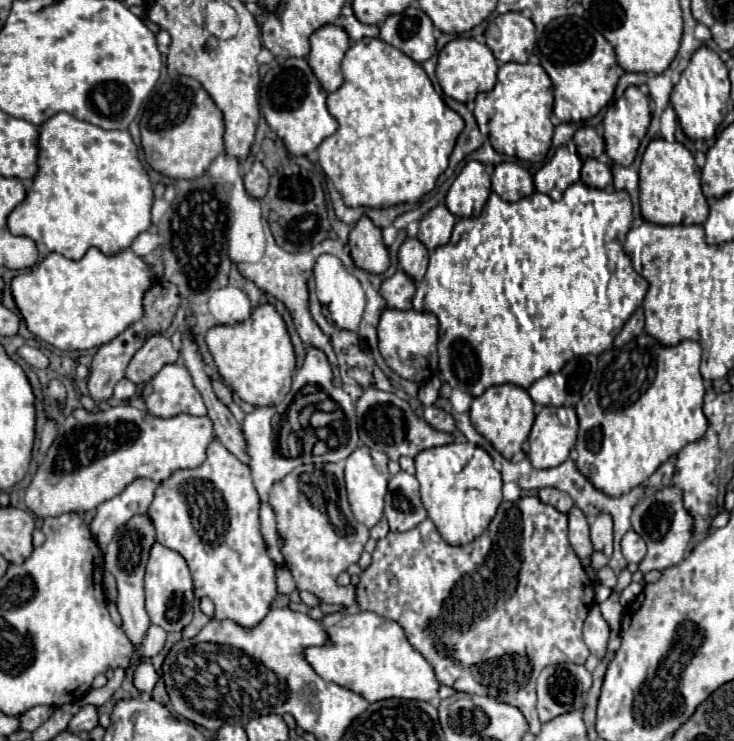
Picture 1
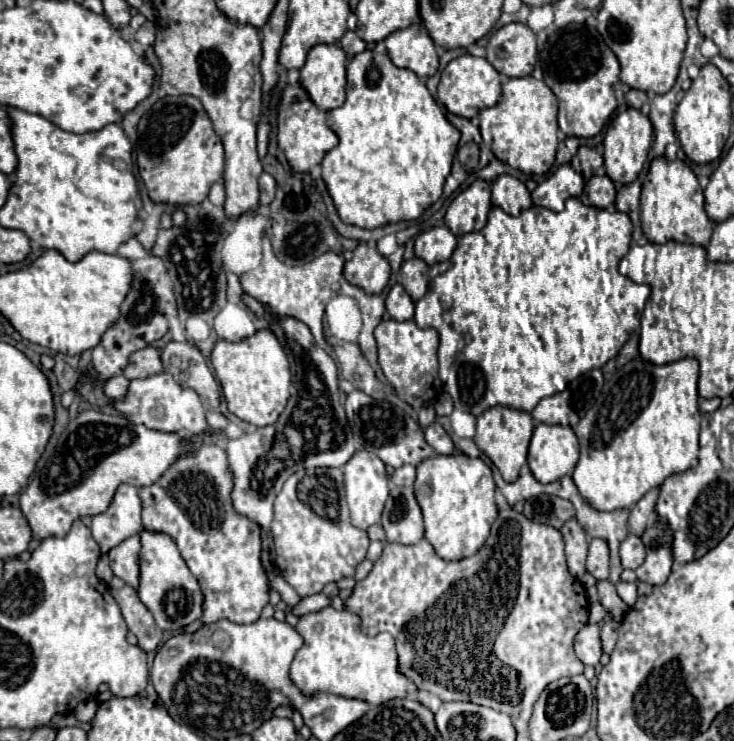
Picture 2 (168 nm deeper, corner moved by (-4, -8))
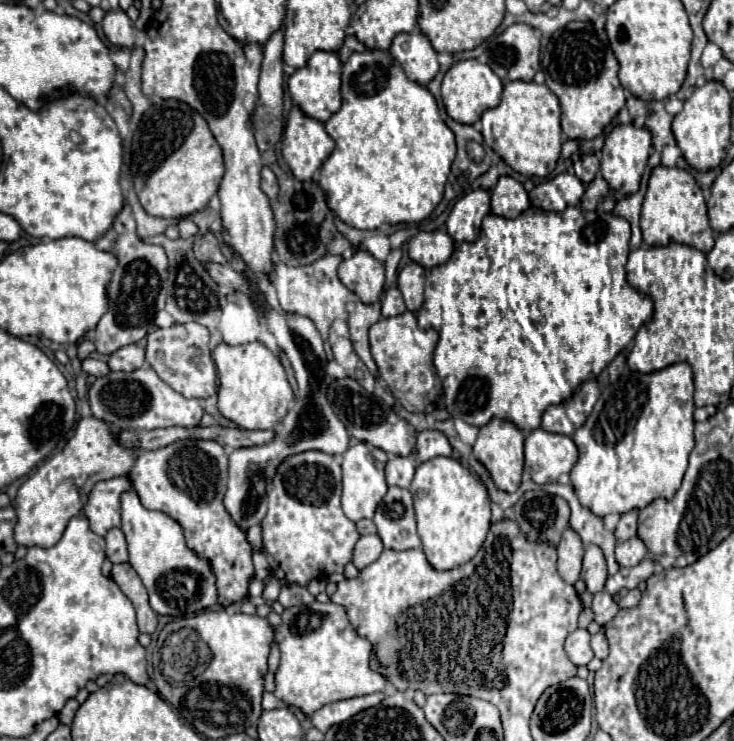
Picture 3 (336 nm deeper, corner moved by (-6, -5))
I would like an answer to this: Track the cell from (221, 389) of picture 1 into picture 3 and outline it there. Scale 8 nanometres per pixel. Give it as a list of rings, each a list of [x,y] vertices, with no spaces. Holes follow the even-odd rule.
[[[195,321],[153,329],[147,335],[145,361],[171,389],[175,389],[185,397],[205,399],[215,395],[217,391],[215,363],[211,361],[211,351],[209,351],[209,331],[203,325],[197,325]]]

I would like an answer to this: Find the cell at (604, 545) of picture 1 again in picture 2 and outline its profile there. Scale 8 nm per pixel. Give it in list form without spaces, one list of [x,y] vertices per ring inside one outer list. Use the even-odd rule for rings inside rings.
[[[593,538],[589,544],[589,556],[587,556],[587,572],[591,572],[597,580],[609,578],[609,548],[607,540]]]

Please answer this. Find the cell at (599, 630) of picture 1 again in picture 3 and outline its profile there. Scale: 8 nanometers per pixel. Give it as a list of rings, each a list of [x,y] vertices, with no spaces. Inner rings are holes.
[[[577,629],[573,631],[567,641],[565,641],[565,653],[575,665],[587,665],[593,659],[593,651],[589,645],[589,631],[587,629]]]

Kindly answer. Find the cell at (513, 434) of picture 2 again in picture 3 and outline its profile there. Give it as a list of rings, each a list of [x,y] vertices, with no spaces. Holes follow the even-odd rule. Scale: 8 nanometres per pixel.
[[[491,419],[485,427],[479,429],[479,437],[473,445],[473,455],[477,457],[479,463],[483,463],[499,491],[513,493],[517,491],[521,483],[521,473],[523,473],[523,441],[525,435],[511,423],[503,419]]]

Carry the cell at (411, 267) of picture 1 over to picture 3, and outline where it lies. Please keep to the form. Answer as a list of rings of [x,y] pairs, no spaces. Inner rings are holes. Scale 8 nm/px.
[[[409,263],[401,269],[397,287],[409,311],[417,311],[423,305],[423,285],[425,285],[425,269],[421,265]]]

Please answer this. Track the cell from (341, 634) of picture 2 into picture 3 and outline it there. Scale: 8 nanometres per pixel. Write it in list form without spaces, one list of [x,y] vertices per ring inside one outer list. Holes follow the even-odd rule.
[[[313,601],[309,605],[287,607],[281,613],[281,625],[273,627],[273,633],[275,633],[275,641],[279,645],[279,651],[281,651],[281,661],[275,671],[273,695],[277,699],[281,699],[283,703],[287,703],[289,707],[301,709],[305,715],[313,715],[317,709],[321,709],[327,703],[383,691],[383,687],[387,685],[385,677],[369,667],[371,643],[355,633],[355,629],[349,625],[349,619],[341,605],[335,605],[331,601],[329,603]]]

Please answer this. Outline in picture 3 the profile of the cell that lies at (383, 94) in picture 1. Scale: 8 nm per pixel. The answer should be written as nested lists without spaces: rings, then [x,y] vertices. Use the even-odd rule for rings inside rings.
[[[363,51],[363,53],[353,53],[347,63],[343,65],[343,73],[341,73],[341,97],[343,97],[343,107],[331,115],[331,119],[325,123],[325,131],[329,133],[329,137],[335,141],[335,149],[329,155],[329,159],[323,163],[321,167],[321,179],[319,185],[325,193],[327,205],[329,209],[347,225],[355,227],[355,229],[379,229],[383,223],[417,223],[423,221],[431,215],[431,211],[439,205],[439,201],[443,199],[443,187],[447,183],[447,177],[451,173],[451,163],[455,157],[455,141],[453,141],[453,131],[445,125],[445,121],[439,117],[439,109],[435,103],[435,97],[427,91],[427,87],[413,83],[407,79],[405,71],[401,69],[401,65],[383,51]]]

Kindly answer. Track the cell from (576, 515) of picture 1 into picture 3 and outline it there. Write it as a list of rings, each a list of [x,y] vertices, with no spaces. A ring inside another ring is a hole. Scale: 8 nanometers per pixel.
[[[565,529],[559,545],[557,545],[557,569],[565,583],[575,585],[581,571],[581,559],[583,559],[583,543],[579,535],[573,529]]]

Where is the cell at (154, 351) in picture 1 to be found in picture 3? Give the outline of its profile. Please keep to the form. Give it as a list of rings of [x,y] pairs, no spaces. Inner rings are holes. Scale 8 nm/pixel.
[[[139,345],[121,347],[117,353],[109,355],[107,365],[113,371],[133,371],[133,369],[145,365],[145,351]]]

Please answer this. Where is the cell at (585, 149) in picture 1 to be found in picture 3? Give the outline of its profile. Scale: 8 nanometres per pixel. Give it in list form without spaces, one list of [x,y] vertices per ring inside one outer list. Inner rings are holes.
[[[584,154],[574,163],[574,172],[582,183],[590,183],[599,171],[599,159],[595,154]]]

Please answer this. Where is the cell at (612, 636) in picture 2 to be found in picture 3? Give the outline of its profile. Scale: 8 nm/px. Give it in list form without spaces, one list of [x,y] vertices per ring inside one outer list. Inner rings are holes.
[[[595,633],[591,637],[591,649],[593,649],[595,657],[599,657],[599,659],[605,659],[609,655],[609,643],[607,643],[605,633]]]

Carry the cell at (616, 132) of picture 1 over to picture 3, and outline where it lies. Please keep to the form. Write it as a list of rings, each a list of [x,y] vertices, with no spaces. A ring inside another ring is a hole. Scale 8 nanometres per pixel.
[[[619,125],[605,137],[605,145],[603,145],[601,153],[603,153],[601,175],[609,183],[609,187],[615,193],[633,195],[639,191],[641,177],[643,177],[647,159],[651,155],[651,133],[645,127],[637,129],[635,125]]]

